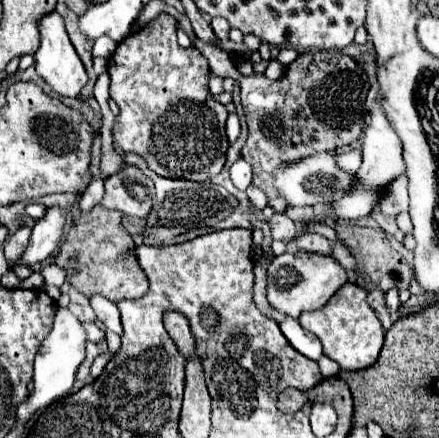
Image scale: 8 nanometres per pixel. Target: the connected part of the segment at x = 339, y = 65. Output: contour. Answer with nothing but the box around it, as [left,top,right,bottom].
[235,50,369,212]

